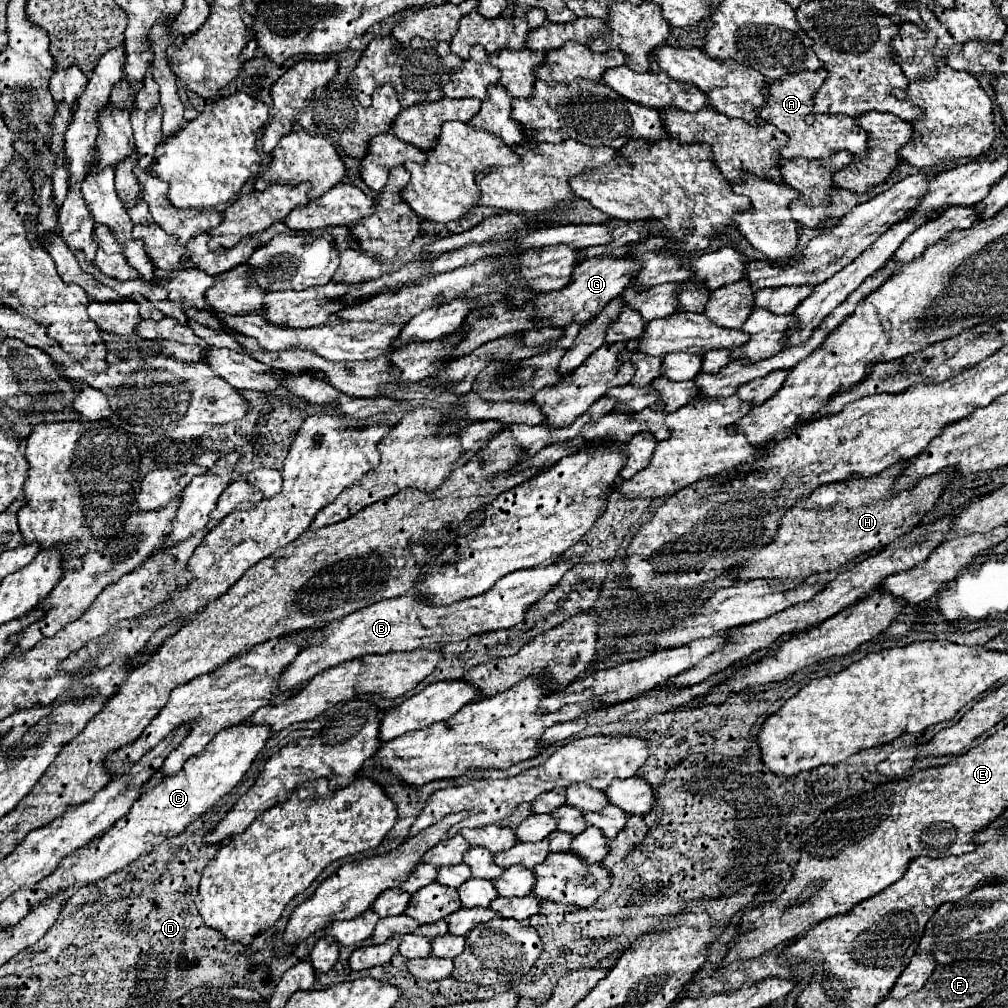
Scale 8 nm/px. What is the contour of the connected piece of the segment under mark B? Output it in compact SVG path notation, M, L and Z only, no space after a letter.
M552 561L536 569L522 569L514 571L494 587L478 597L462 599L450 607L430 607L424 603L424 597L418 597L416 593L408 593L404 597L386 599L380 603L374 603L362 611L354 611L348 617L340 621L332 621L318 629L302 629L294 633L294 637L304 639L304 647L296 655L296 659L282 671L280 685L288 685L290 689L294 685L302 685L310 681L312 677L344 663L352 661L356 657L374 655L374 653L392 653L392 651L414 651L414 649L434 649L436 645L448 643L448 641L464 641L470 635L478 635L484 631L494 631L502 627L512 627L522 621L524 613L532 603L536 603L542 595L546 595L560 579L562 575L576 563L572 561Z

